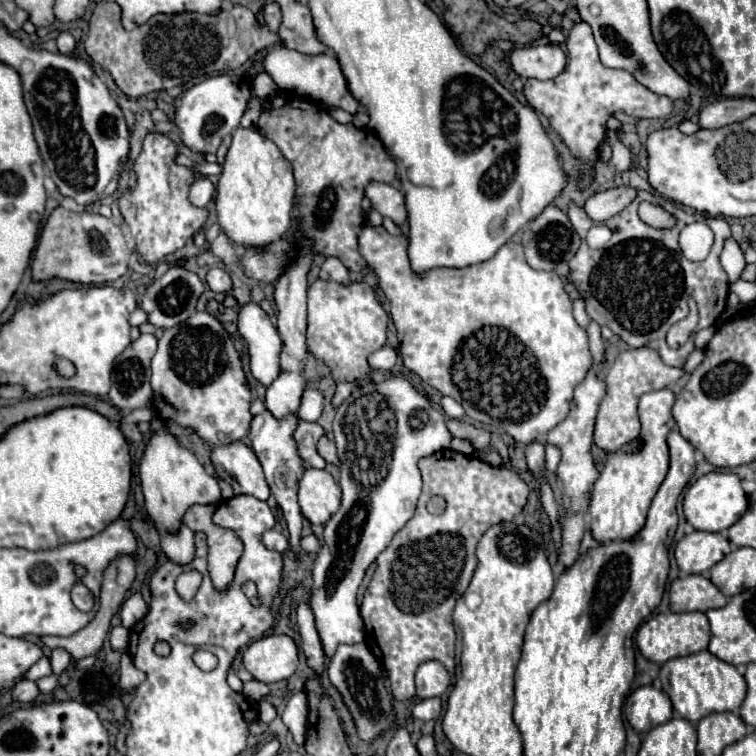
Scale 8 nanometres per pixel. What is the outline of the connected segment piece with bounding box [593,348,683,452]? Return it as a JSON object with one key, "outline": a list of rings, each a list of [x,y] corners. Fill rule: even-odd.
{"outline":[[[651,348],[625,350],[617,356],[613,366],[607,372],[607,394],[599,406],[597,422],[595,422],[595,444],[605,452],[617,452],[621,446],[633,442],[639,436],[639,418],[637,418],[637,402],[645,392],[669,388],[683,376],[681,368],[671,368],[661,362],[657,352]]]}

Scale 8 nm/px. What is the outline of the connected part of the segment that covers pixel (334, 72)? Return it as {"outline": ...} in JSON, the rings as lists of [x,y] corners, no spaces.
{"outline":[[[271,48],[263,58],[263,68],[283,92],[309,96],[309,98],[317,100],[321,106],[335,106],[335,108],[347,110],[351,114],[355,114],[359,108],[359,102],[349,92],[349,86],[341,72],[337,56],[333,56],[333,54],[307,56],[307,54],[289,50],[289,48]]]}

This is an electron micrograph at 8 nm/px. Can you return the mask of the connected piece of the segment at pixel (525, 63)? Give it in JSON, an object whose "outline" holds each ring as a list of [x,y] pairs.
{"outline":[[[545,44],[545,46],[515,46],[509,54],[511,68],[521,78],[539,78],[549,80],[557,76],[565,68],[567,56],[561,46]]]}

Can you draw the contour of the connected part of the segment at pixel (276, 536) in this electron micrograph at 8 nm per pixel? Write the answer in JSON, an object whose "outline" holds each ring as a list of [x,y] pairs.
{"outline":[[[267,530],[267,532],[263,532],[263,534],[261,534],[261,542],[263,542],[265,548],[277,550],[277,552],[287,550],[287,546],[289,546],[287,538],[285,538],[281,532],[277,532],[277,530]]]}

